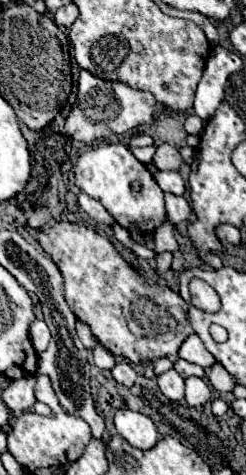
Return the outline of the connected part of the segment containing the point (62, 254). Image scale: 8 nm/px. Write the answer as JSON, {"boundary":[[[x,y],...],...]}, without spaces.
{"boundary":[[[60,221],[52,227],[48,227],[46,231],[34,231],[26,225],[26,229],[30,233],[34,233],[34,237],[40,241],[42,249],[54,259],[54,263],[58,265],[62,277],[64,277],[64,297],[68,307],[72,309],[72,313],[90,325],[94,337],[112,351],[112,355],[122,355],[126,357],[130,363],[142,363],[148,359],[158,359],[158,357],[170,357],[172,361],[178,359],[178,349],[184,343],[184,339],[188,335],[192,335],[192,327],[188,323],[186,317],[186,303],[184,299],[170,291],[164,285],[146,281],[144,277],[140,277],[122,257],[120,253],[114,249],[114,245],[98,235],[94,229],[78,225],[78,223],[70,223],[70,221]]]}

